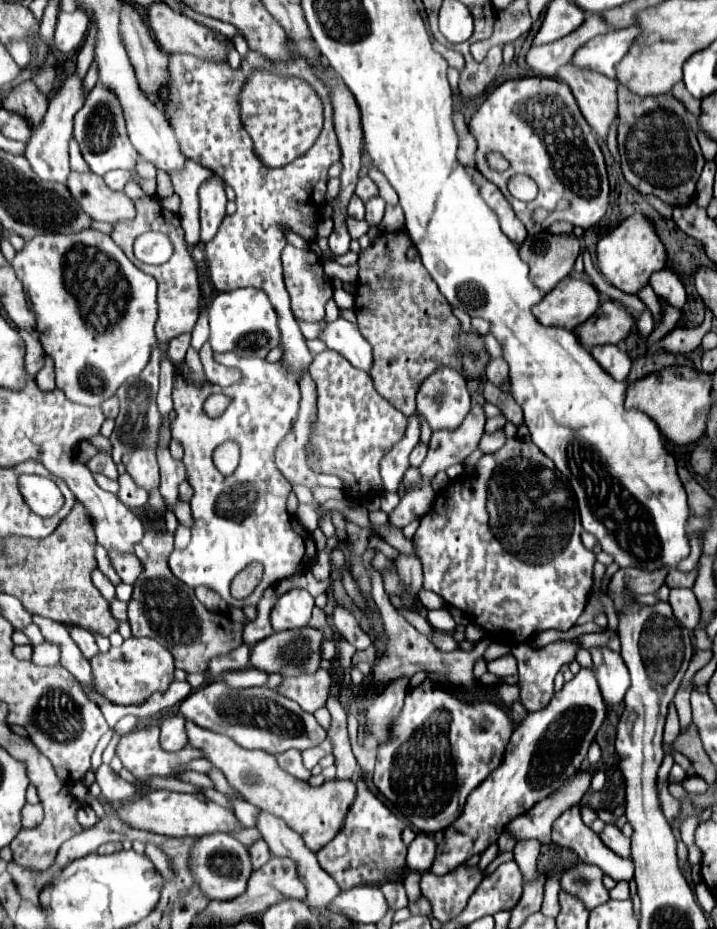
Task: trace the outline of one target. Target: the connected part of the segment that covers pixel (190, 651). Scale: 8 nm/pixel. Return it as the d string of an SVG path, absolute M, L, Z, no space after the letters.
M151 529L145 531L143 541L135 547L135 555L141 559L145 571L139 577L139 581L133 587L133 597L129 601L129 623L131 623L131 633L133 637L151 637L159 643L163 643L163 647L167 651L171 651L173 659L175 659L175 667L183 669L187 673L205 673L207 665L213 657L217 655L229 655L233 649L237 649L243 643L243 623L235 623L229 619L229 615L223 613L211 613L207 611L199 599L195 597L193 589L187 587L183 581L175 579L175 575L171 575L169 569L169 553L173 551L173 535L169 533L155 533Z

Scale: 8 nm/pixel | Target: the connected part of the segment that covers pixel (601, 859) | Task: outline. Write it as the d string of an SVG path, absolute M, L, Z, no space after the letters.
M581 805L567 809L551 829L551 843L557 847L571 847L583 863L597 865L605 875L613 881L631 881L633 879L633 863L631 859L623 859L615 855L605 843L581 821Z

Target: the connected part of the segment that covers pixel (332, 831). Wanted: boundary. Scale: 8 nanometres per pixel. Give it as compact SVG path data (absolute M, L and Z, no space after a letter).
M187 723L187 733L189 743L203 749L205 757L223 771L229 785L237 789L245 797L245 801L257 805L261 811L283 819L295 833L303 837L305 845L311 851L317 853L339 833L345 813L355 799L351 779L333 779L325 781L321 787L311 787L307 781L299 781L283 771L277 765L277 759L273 755L267 755L265 751L247 751L239 747L233 739L227 739L227 735L195 727L195 723Z

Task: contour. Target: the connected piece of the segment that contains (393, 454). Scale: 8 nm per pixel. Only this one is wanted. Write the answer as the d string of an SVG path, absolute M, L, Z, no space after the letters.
M415 413L409 417L405 437L389 451L389 455L385 455L381 463L381 477L383 477L385 491L397 493L403 473L409 469L409 453L417 443L419 443L419 415Z

